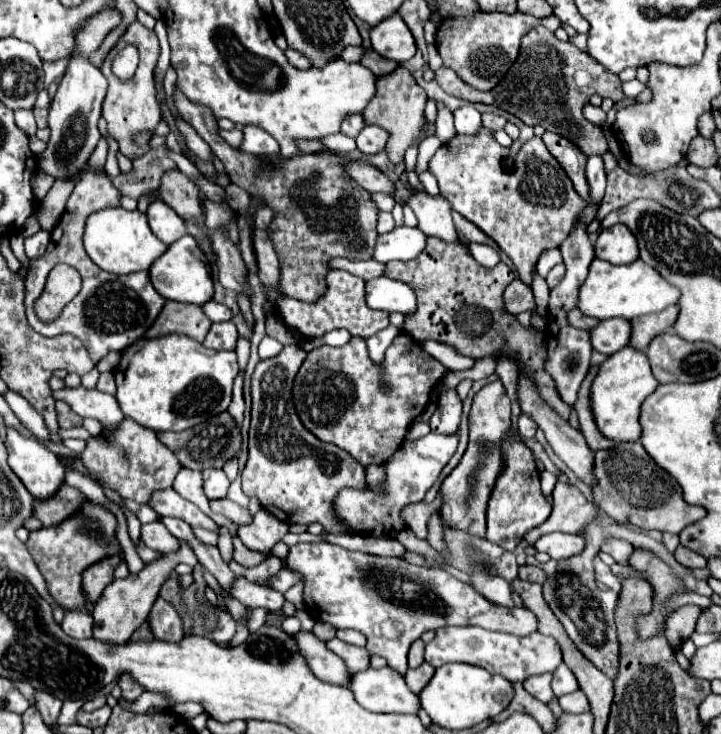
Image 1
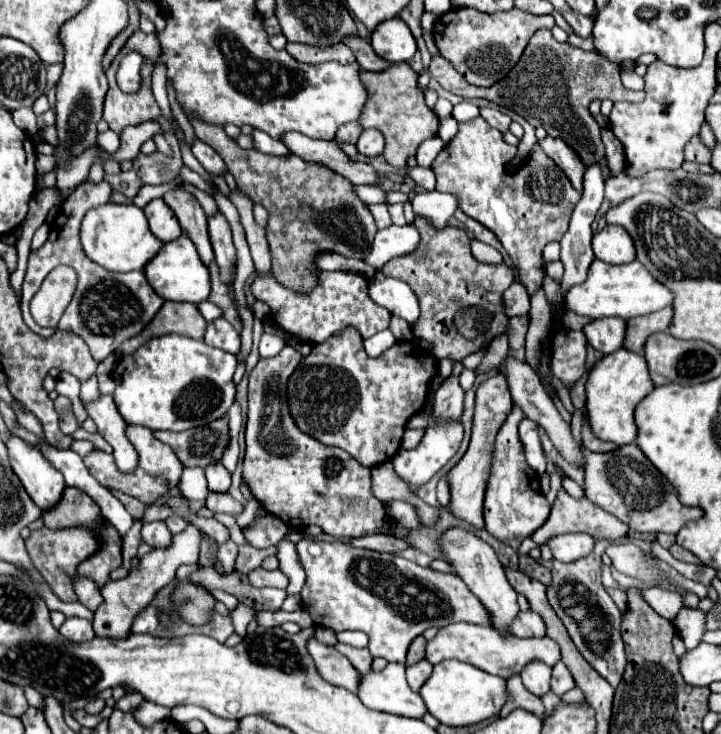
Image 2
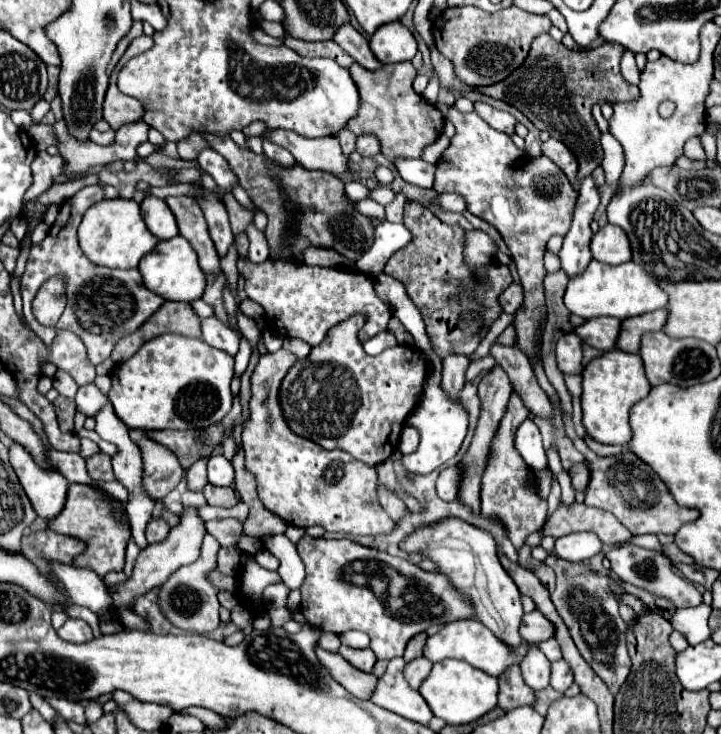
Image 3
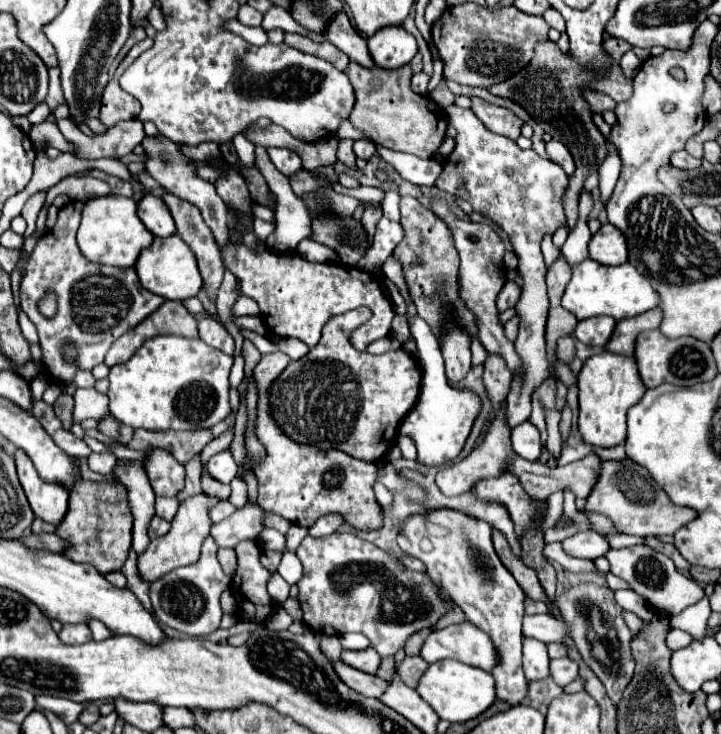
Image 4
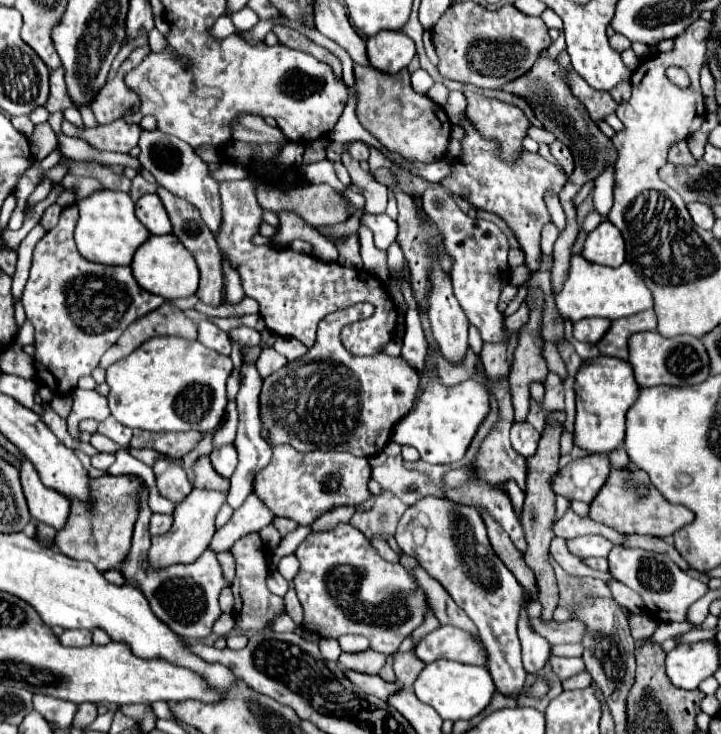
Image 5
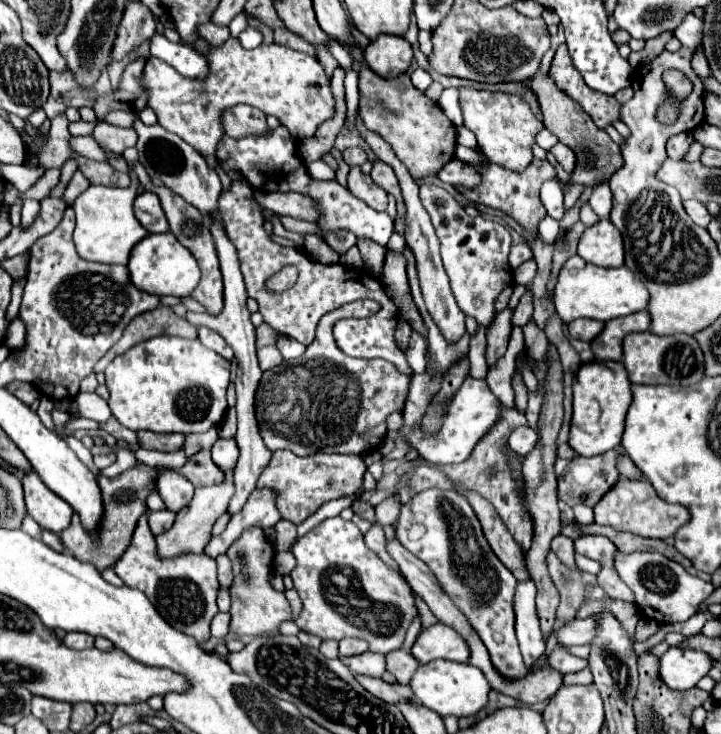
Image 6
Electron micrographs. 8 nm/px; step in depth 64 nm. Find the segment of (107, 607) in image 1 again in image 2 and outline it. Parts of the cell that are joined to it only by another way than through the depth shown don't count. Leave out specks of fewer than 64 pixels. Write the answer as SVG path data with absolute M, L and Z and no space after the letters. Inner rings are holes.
M188 522L188 526L182 532L172 536L172 544L168 548L154 548L152 552L148 552L140 558L138 566L134 566L124 580L104 584L102 586L104 604L100 604L100 608L94 612L94 622L92 622L96 636L100 636L100 638L124 638L124 636L128 636L134 616L154 598L154 594L162 586L166 586L174 580L176 570L182 564L196 564L198 562L200 542L202 542L202 530L196 524Z

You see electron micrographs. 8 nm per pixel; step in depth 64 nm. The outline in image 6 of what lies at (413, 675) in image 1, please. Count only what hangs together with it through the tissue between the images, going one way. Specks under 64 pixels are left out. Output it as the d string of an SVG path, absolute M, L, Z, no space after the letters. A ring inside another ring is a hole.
M394 650L394 652L386 654L386 670L390 674L394 674L400 684L408 684L416 668L418 668L418 662L414 660L414 656L410 652Z

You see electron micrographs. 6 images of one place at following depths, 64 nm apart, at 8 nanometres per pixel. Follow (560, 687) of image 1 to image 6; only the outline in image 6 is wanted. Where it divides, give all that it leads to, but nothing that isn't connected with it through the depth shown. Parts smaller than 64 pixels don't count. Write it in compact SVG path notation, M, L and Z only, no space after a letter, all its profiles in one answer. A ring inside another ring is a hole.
M556 644L554 650L552 650L550 656L548 656L548 664L550 664L552 668L556 668L558 672L568 674L568 672L578 672L578 670L586 668L586 666L588 666L588 660L578 658L578 656L572 656L566 646Z

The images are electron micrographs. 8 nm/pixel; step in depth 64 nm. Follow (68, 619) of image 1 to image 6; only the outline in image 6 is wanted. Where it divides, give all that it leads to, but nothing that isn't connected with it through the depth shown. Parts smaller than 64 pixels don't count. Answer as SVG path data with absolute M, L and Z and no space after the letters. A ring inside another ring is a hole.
M70 632L70 634L66 634L64 644L66 644L68 648L74 648L74 650L84 650L84 648L94 648L94 638L88 636L88 634Z

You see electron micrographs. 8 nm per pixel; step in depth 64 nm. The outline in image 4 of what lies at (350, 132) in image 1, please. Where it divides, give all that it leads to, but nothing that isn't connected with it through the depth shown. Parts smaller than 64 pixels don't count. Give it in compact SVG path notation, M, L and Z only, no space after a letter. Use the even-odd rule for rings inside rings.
M342 140L338 146L338 160L348 168L356 168L356 156L352 152L352 144L354 140Z

